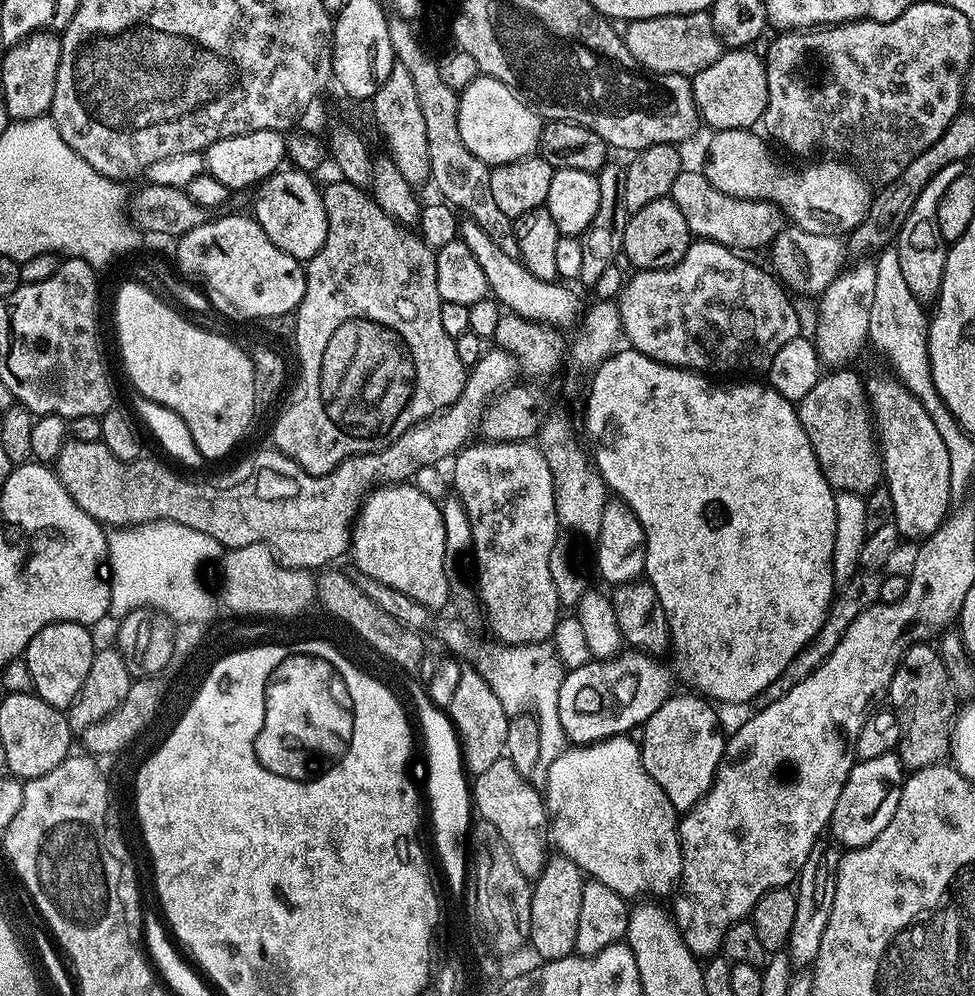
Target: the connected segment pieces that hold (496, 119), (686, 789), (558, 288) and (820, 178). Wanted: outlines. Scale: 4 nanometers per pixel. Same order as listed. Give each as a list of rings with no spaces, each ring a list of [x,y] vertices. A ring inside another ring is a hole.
[[[483,74],[459,93],[458,134],[466,142],[466,150],[483,164],[495,166],[533,155],[540,147],[542,117],[535,108],[524,103],[502,82]]]
[[[673,694],[666,702],[662,702],[662,706],[658,706],[658,710],[654,710],[654,714],[650,714],[650,718],[643,724],[646,738],[639,744],[642,766],[646,766],[646,774],[650,774],[650,778],[654,778],[654,782],[658,782],[662,790],[666,790],[666,798],[670,798],[670,802],[680,814],[700,803],[702,797],[710,790],[726,743],[726,732],[720,729],[720,716],[712,709],[715,707],[703,695],[691,695]]]
[[[467,218],[460,220],[459,239],[469,247],[471,254],[477,259],[488,283],[488,291],[511,315],[521,316],[523,320],[536,320],[539,324],[548,324],[557,330],[568,330],[572,323],[579,321],[582,316],[580,300],[571,292],[569,285],[564,282],[539,280],[519,259],[498,250],[494,242],[490,242],[490,234],[482,230]]]
[[[747,128],[711,133],[712,141],[708,144],[708,157],[704,160],[702,171],[714,187],[722,190],[722,194],[775,204],[795,227],[810,234],[843,237],[863,222],[868,207],[872,205],[874,192],[868,189],[869,181],[855,167],[839,159],[828,158],[832,160],[795,168],[779,160],[768,149],[769,141],[763,135],[755,136],[754,133]]]

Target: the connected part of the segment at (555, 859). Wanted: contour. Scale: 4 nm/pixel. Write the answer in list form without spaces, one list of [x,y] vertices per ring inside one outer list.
[[[552,854],[544,864],[542,874],[532,884],[532,896],[540,896],[540,948],[535,955],[541,961],[561,960],[576,952],[578,910],[582,910],[585,883],[585,877],[574,861]]]

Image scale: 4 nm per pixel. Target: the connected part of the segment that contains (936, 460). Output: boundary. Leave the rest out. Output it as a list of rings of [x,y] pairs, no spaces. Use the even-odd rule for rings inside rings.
[[[897,379],[868,380],[866,391],[880,433],[882,480],[894,498],[896,529],[905,541],[927,540],[950,515],[951,488],[949,451],[918,398]]]

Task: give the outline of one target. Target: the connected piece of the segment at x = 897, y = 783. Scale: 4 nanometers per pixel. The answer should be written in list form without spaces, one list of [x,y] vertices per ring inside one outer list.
[[[887,752],[882,754],[882,758],[870,758],[853,764],[846,778],[846,786],[842,786],[838,802],[834,802],[834,814],[830,821],[831,839],[837,845],[845,844],[843,847],[848,850],[874,842],[874,838],[886,830],[890,818],[894,818],[894,810],[898,810],[898,798],[902,798],[905,779],[906,769],[896,752]]]

